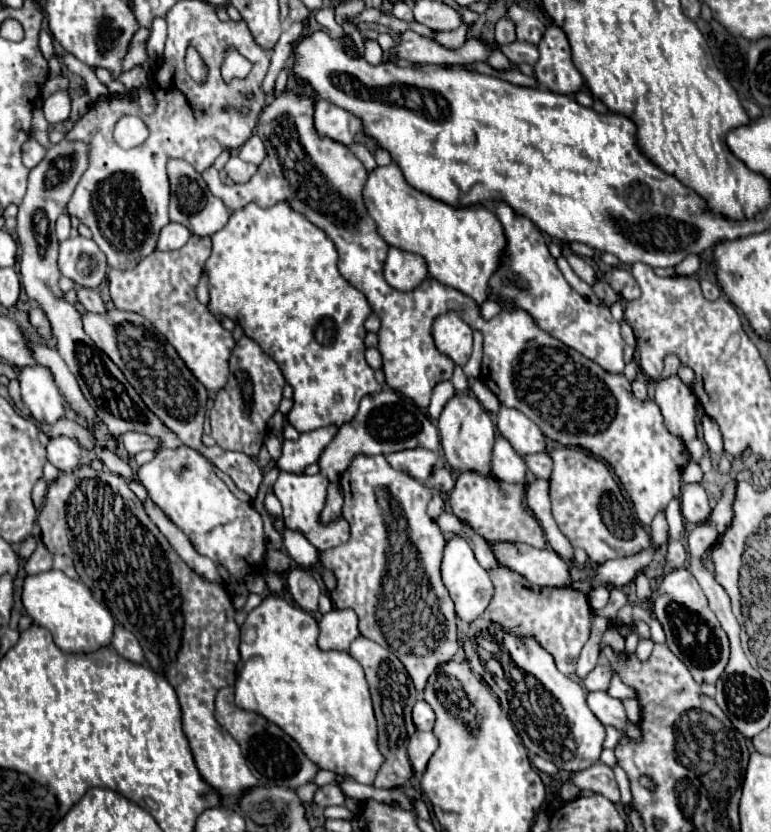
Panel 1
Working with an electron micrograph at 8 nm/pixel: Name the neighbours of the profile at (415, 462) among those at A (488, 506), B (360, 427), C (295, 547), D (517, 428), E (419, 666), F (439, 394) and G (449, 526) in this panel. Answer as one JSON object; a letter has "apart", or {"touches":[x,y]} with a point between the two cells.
{"A":"apart","B":{"touches":[413,448]},"C":"apart","D":"apart","E":{"touches":[404,472]},"F":"apart","G":"apart"}

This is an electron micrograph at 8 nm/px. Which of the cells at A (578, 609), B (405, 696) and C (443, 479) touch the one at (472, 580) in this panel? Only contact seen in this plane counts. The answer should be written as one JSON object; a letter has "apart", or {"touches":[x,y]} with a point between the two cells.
{"A":{"touches":[493,591]},"B":"apart","C":"apart"}

